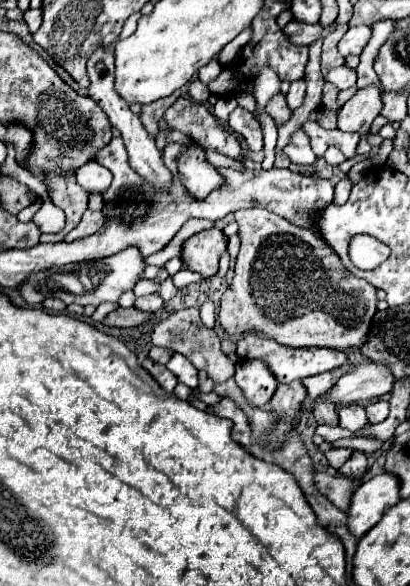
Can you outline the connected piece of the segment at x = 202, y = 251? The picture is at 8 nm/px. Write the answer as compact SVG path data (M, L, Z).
M221 229L199 231L183 243L183 263L203 277L213 277L219 271L219 259L227 251L227 237Z

